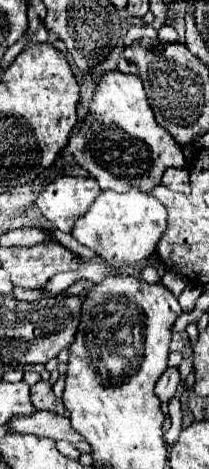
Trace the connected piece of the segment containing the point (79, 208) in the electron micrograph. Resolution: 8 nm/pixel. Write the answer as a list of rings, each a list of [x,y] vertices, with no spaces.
[[[63,175],[51,181],[45,191],[39,193],[35,205],[57,229],[61,229],[63,233],[71,233],[71,227],[75,227],[75,219],[89,211],[99,193],[101,189],[95,179]]]

